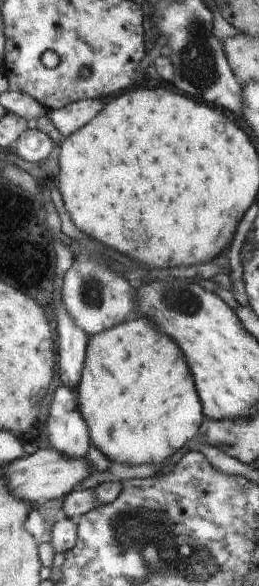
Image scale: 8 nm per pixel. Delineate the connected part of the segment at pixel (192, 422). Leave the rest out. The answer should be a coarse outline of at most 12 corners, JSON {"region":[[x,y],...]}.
{"region":[[151,319],[88,337],[77,399],[111,462],[198,435],[185,355]]}

